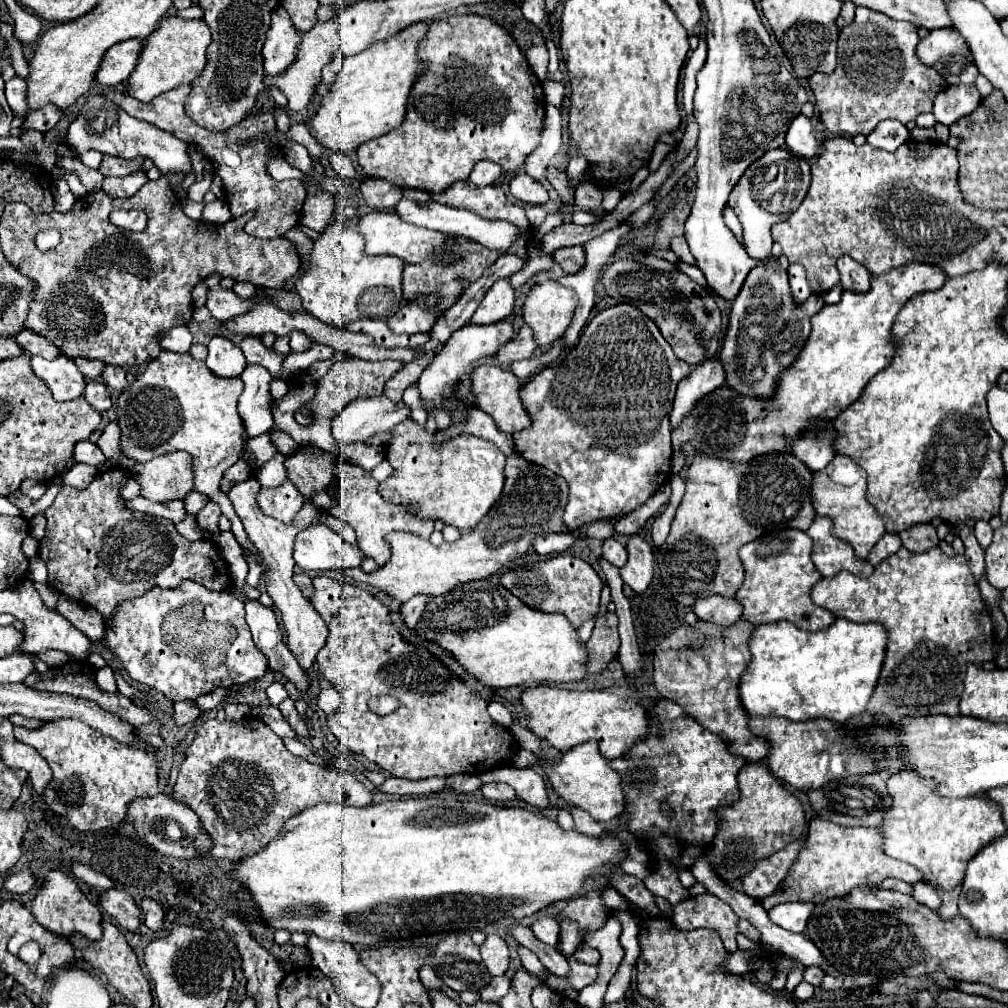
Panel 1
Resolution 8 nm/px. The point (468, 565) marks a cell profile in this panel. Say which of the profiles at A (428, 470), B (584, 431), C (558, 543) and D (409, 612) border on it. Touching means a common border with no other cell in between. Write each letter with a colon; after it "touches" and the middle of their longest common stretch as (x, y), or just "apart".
A: touches (495, 501)
B: touches (554, 473)
C: touches (545, 531)
D: touches (416, 596)

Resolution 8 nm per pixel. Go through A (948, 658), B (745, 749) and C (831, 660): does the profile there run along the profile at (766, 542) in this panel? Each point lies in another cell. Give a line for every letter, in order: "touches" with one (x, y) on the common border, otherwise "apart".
A: touches (819, 605)
B: touches (748, 620)
C: touches (795, 625)

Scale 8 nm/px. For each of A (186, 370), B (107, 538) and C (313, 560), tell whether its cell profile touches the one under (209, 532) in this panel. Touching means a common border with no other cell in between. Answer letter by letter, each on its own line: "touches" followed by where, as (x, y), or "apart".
A: touches (218, 505)
B: touches (208, 539)
C: apart

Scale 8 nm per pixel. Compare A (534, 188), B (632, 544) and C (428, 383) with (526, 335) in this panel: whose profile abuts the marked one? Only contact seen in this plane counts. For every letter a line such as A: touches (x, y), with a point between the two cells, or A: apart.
A: apart
B: apart
C: touches (502, 345)

